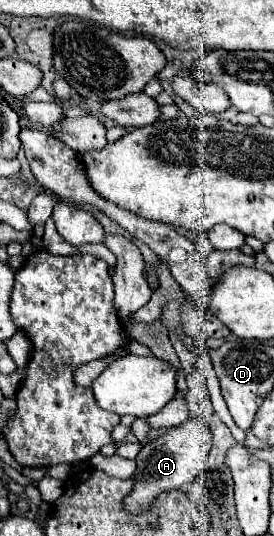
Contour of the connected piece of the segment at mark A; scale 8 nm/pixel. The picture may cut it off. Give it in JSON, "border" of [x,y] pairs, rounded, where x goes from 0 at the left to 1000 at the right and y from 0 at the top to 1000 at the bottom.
{"border":[[[693,772],[693,780],[635,799],[620,799],[613,806],[599,806],[591,813],[547,821],[518,843],[496,851],[496,866],[504,877],[489,884],[489,914],[474,925],[460,925],[460,955],[496,959],[496,955],[526,955],[547,948],[547,940],[562,937],[562,929],[606,914],[664,914],[679,910],[693,899],[708,899],[708,892],[741,881],[752,873],[759,858],[759,840],[774,832],[774,795],[752,780],[737,776],[708,776]]]}

